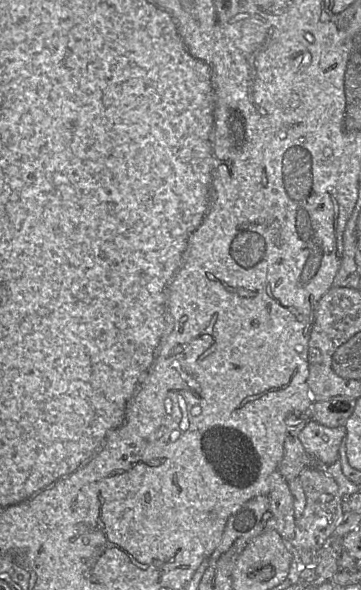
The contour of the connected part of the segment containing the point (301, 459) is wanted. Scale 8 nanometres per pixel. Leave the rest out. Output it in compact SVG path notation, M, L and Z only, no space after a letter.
M296 415L291 418L285 436L284 454L278 469L286 481L299 478L300 473L309 466L309 455L299 439L299 433L309 420L309 415Z

